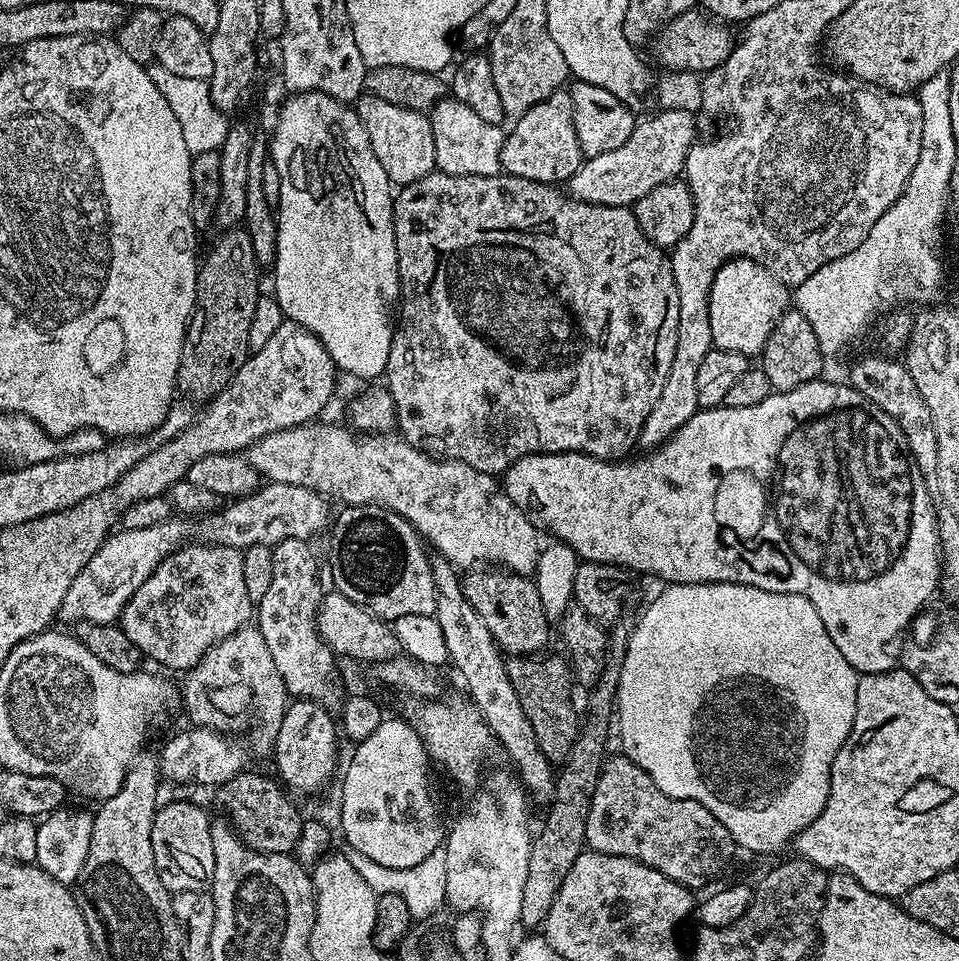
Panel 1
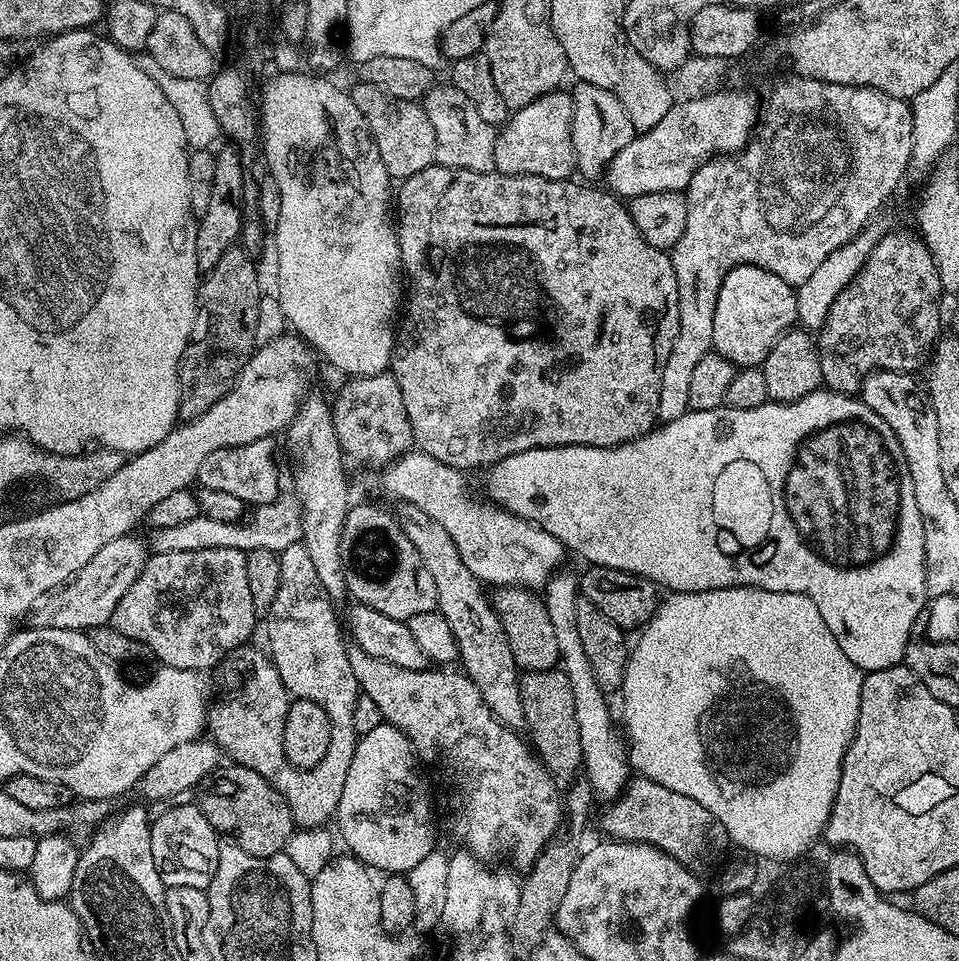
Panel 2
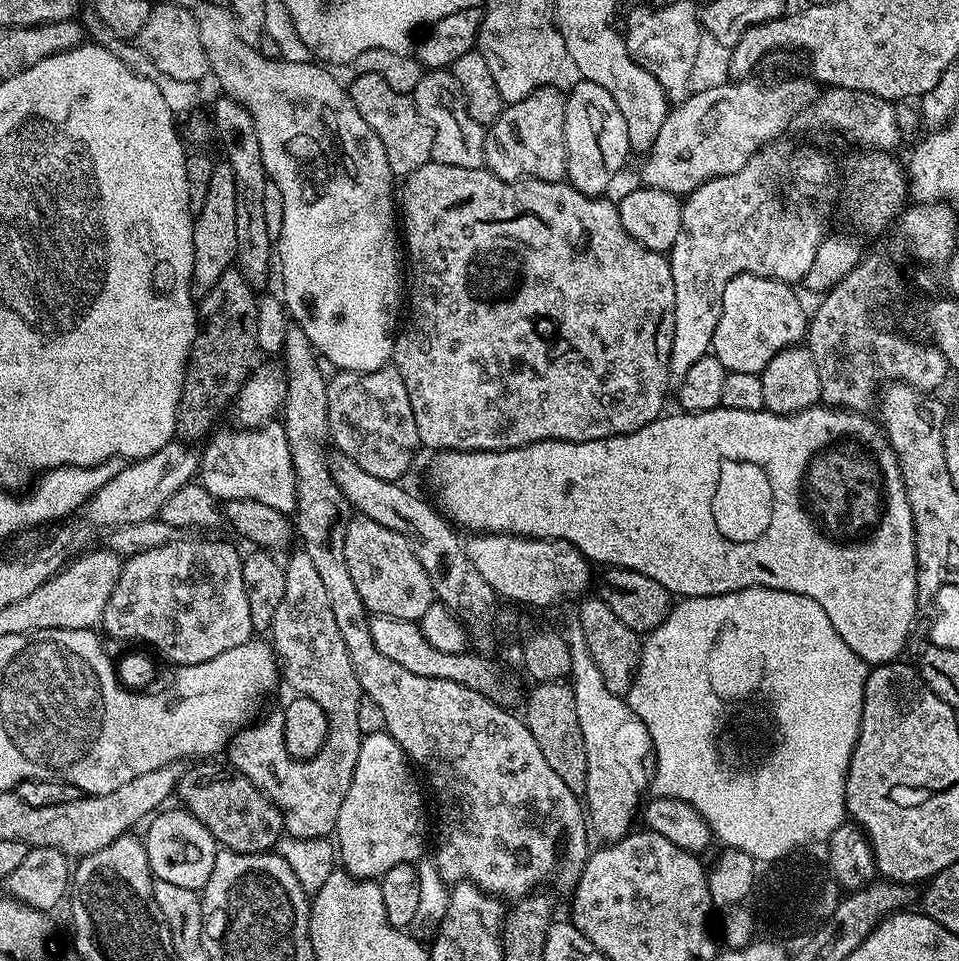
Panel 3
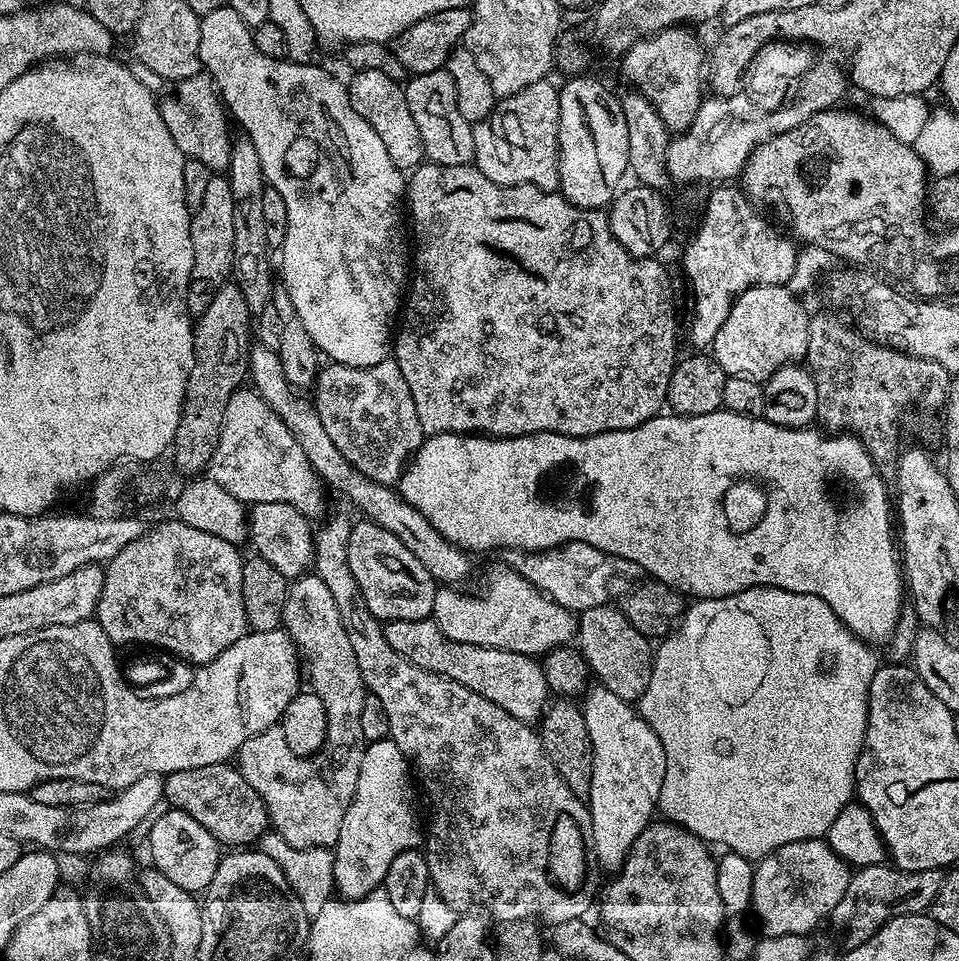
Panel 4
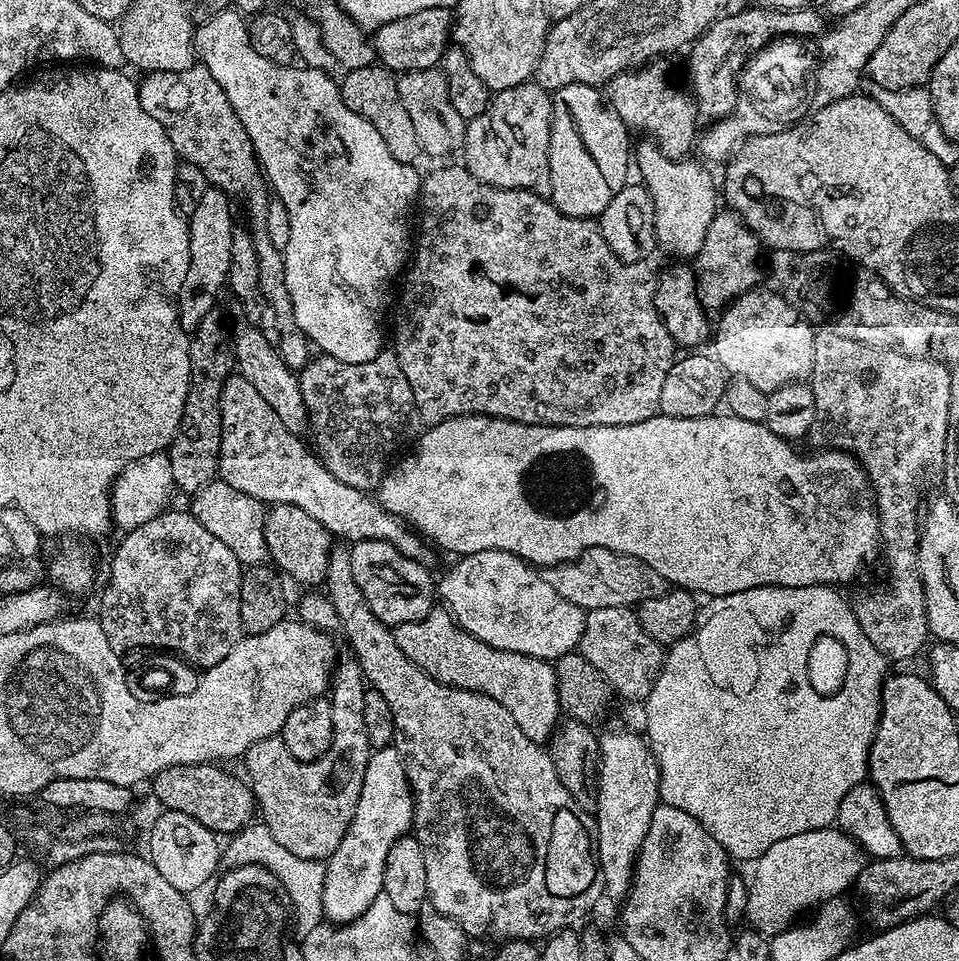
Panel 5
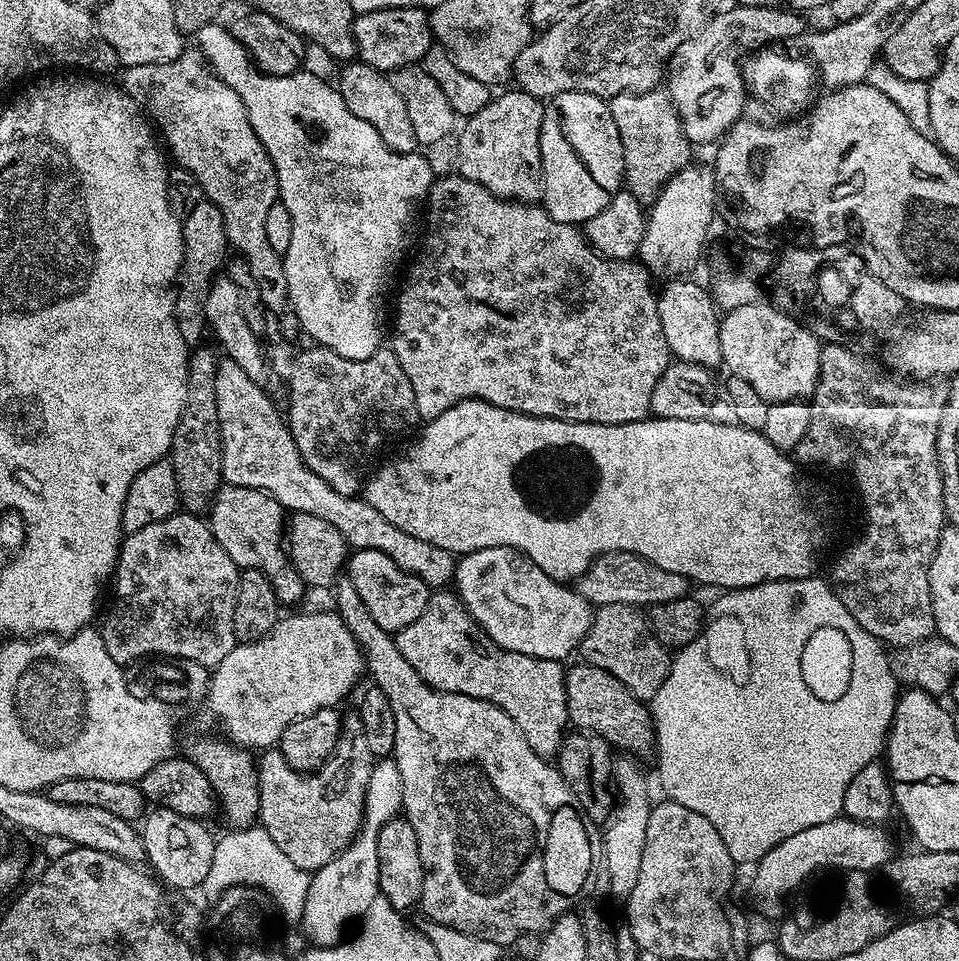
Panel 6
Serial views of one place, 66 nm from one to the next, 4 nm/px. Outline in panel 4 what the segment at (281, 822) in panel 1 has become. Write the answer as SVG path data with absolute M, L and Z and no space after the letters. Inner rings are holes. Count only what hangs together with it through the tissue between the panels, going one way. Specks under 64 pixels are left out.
M225 762L214 766L198 766L194 770L178 770L164 776L164 800L169 809L190 814L198 826L206 826L216 843L232 850L240 850L252 846L259 841L265 832L269 831L268 810L259 797L258 791L246 782L246 778L236 766Z

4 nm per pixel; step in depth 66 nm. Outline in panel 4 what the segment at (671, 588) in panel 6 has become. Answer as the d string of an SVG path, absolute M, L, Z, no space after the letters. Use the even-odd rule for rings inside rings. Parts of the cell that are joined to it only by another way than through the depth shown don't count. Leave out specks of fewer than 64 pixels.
M571 540L568 544L559 544L545 552L523 553L512 550L507 556L507 563L515 568L522 578L526 578L526 582L533 584L545 596L558 602L558 606L573 614L609 603L613 599L611 596L619 597L625 586L635 585L642 576L640 565L632 560L612 556L581 540Z

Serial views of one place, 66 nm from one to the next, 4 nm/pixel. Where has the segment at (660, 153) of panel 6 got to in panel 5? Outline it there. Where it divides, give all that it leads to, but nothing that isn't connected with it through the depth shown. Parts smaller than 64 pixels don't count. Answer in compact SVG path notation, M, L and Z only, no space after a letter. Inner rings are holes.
M653 62L639 70L631 72L623 72L621 76L617 76L611 81L612 96L610 92L610 103L612 109L622 118L622 122L627 124L629 129L636 128L647 139L653 141L661 150L662 154L666 154L672 160L677 162L683 161L683 156L688 151L693 151L694 145L698 140L698 127L696 128L696 120L698 121L698 113L693 97L687 91L684 92L678 85L672 84L672 80L668 77L668 72L663 68L663 63Z

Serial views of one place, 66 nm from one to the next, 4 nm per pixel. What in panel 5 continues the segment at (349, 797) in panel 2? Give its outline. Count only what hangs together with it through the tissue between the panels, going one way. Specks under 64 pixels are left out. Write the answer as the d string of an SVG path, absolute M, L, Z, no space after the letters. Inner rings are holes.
M397 747L375 749L369 758L368 766L364 774L362 790L358 804L354 810L354 818L346 830L346 838L338 842L338 850L329 856L324 869L326 870L326 886L322 886L322 902L320 910L325 921L339 926L348 924L351 920L357 920L363 912L378 898L378 894L384 891L384 871L386 870L386 854L390 854L390 846L398 842L398 838L409 835L413 831L412 811L415 801L405 774L405 766L402 755Z

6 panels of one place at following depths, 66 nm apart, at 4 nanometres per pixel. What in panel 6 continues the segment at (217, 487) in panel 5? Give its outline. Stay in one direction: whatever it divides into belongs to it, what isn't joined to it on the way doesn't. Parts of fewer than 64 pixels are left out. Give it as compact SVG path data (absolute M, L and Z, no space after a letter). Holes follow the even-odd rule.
M221 483L206 520L214 538L218 538L218 546L230 554L237 568L260 568L262 574L270 578L281 605L296 604L303 598L306 593L304 579L288 561L286 551L286 509L273 496L262 490Z

